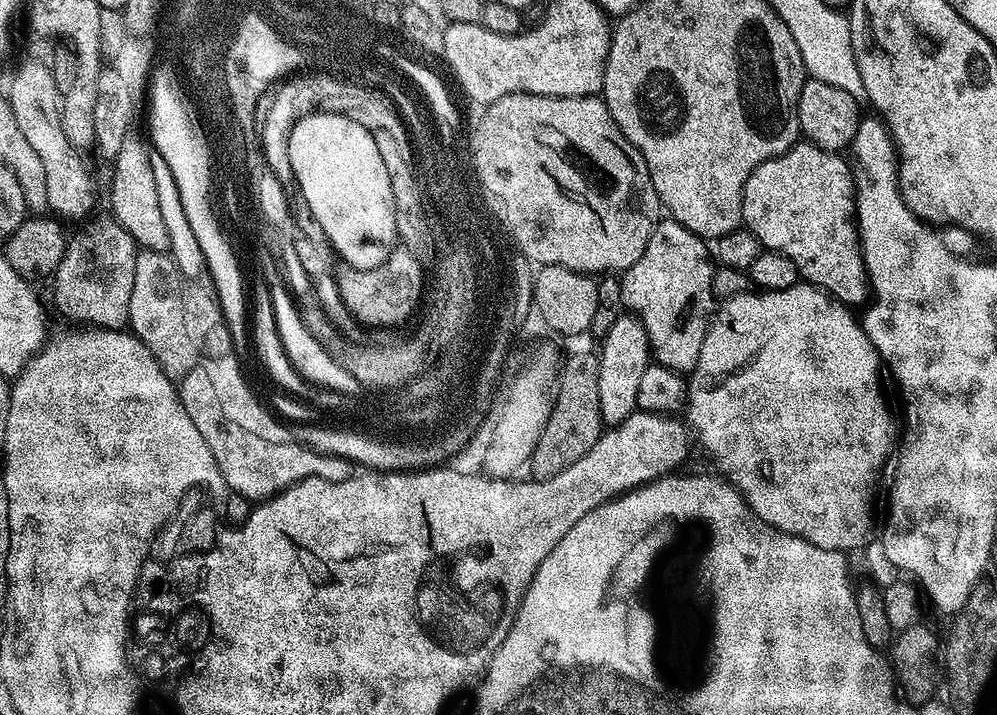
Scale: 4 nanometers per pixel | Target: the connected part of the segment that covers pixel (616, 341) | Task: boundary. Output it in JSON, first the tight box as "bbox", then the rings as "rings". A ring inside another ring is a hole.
{"bbox":[598,314,650,426],"rings":[[[622,314],[610,326],[610,330],[602,338],[604,344],[598,351],[600,369],[598,370],[598,398],[600,413],[605,425],[615,426],[621,424],[632,412],[637,411],[638,385],[642,373],[647,370],[650,363],[650,349],[648,335],[644,323],[635,314]]]}

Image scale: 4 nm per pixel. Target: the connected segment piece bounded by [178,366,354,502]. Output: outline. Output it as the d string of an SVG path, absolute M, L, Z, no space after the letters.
M192 367L179 381L178 391L182 406L186 406L186 414L190 414L190 422L194 422L206 446L210 446L210 454L214 454L214 462L218 462L222 478L231 491L245 495L251 502L271 500L279 492L311 476L330 482L346 482L353 475L354 465L351 460L315 452L307 444L295 439L288 444L264 444L264 440L256 440L256 436L240 432L237 423L225 417L214 388L210 386L210 378L202 367Z

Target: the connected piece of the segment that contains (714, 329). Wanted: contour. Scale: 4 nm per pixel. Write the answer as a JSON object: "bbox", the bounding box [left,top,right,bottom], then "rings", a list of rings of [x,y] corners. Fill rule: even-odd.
{"bbox":[686,282,898,554],"rings":[[[798,282],[786,290],[777,292],[749,290],[723,301],[711,317],[706,342],[702,342],[702,354],[698,354],[698,366],[690,374],[686,405],[691,429],[695,435],[696,432],[700,435],[705,450],[714,459],[720,460],[719,475],[743,494],[755,516],[786,534],[809,540],[814,546],[822,546],[822,550],[834,550],[845,554],[851,553],[851,548],[860,550],[869,543],[872,536],[872,495],[876,492],[876,479],[879,478],[884,463],[886,468],[893,455],[894,437],[898,432],[898,424],[896,428],[895,422],[892,421],[892,412],[884,401],[884,388],[880,385],[882,361],[876,347],[864,332],[863,323],[857,317],[855,320],[852,312],[853,309],[849,305],[833,300],[827,292],[822,292],[807,282]]]}

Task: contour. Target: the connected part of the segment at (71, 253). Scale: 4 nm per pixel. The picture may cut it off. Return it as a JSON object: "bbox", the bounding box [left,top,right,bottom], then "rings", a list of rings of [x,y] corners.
{"bbox":[54,219,138,330],"rings":[[[115,219],[88,224],[81,232],[71,233],[62,262],[54,273],[56,280],[56,308],[64,316],[77,320],[77,325],[91,326],[96,330],[120,330],[128,324],[130,290],[134,290],[134,266],[138,245],[132,235]]]}

